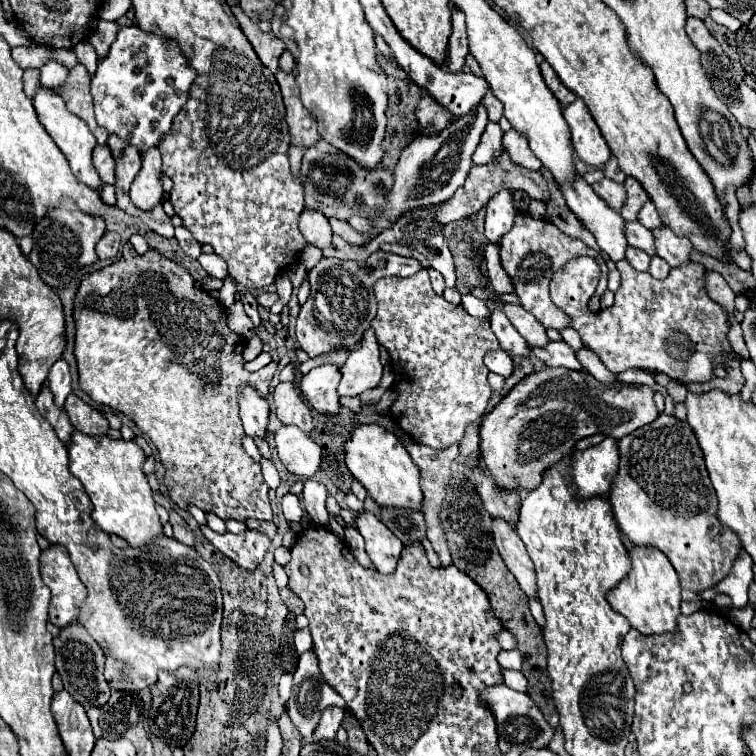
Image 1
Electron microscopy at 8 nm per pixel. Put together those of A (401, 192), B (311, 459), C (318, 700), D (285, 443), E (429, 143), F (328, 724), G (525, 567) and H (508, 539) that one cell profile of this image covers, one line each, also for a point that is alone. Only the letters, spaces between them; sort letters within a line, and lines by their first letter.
A E
B D
C
F
G H

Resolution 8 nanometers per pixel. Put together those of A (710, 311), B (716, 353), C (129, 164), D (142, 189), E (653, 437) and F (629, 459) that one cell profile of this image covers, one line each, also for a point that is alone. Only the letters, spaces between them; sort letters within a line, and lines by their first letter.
A B
C
D
E F

